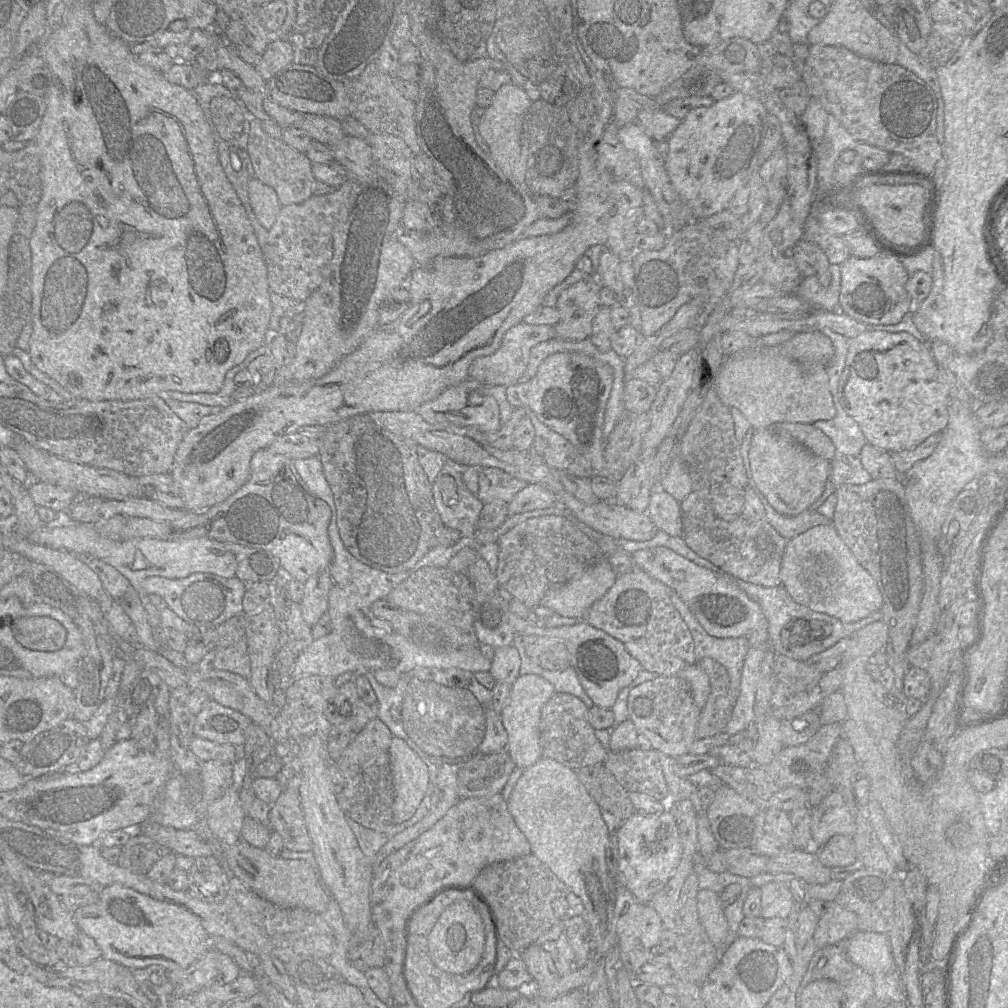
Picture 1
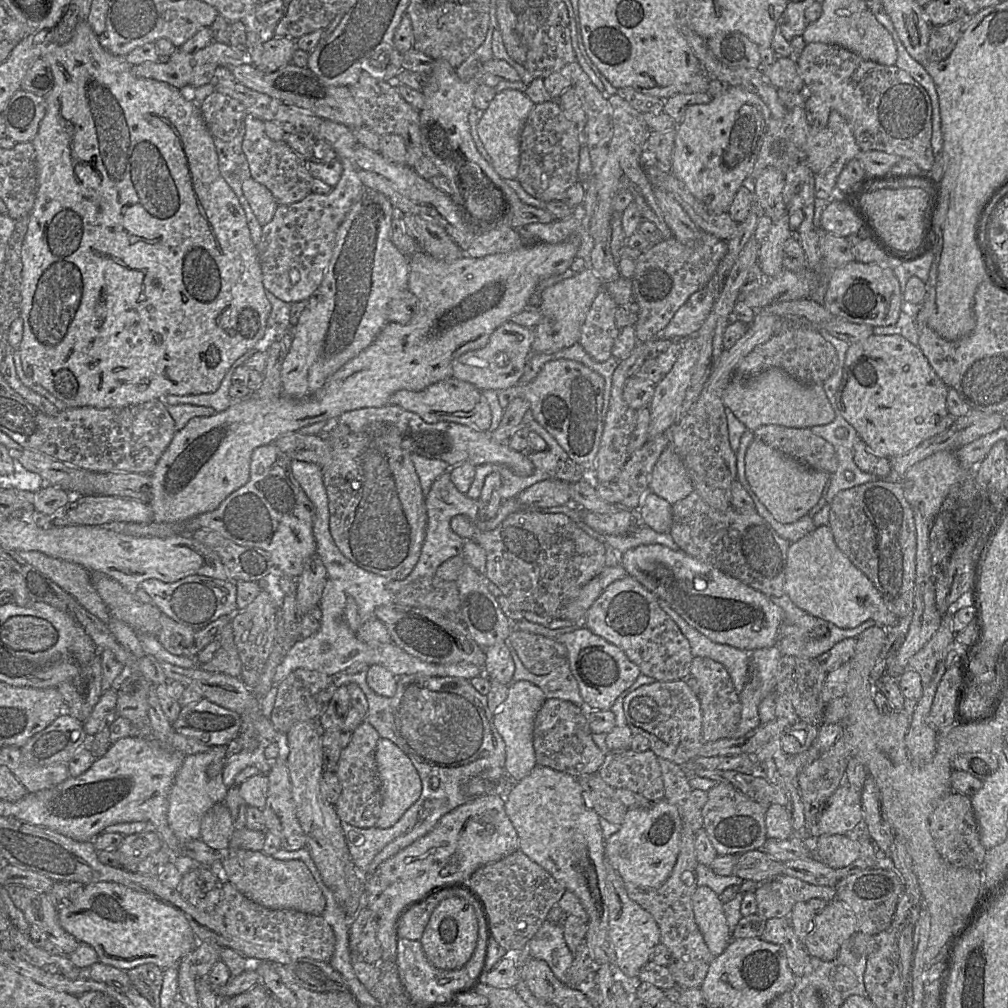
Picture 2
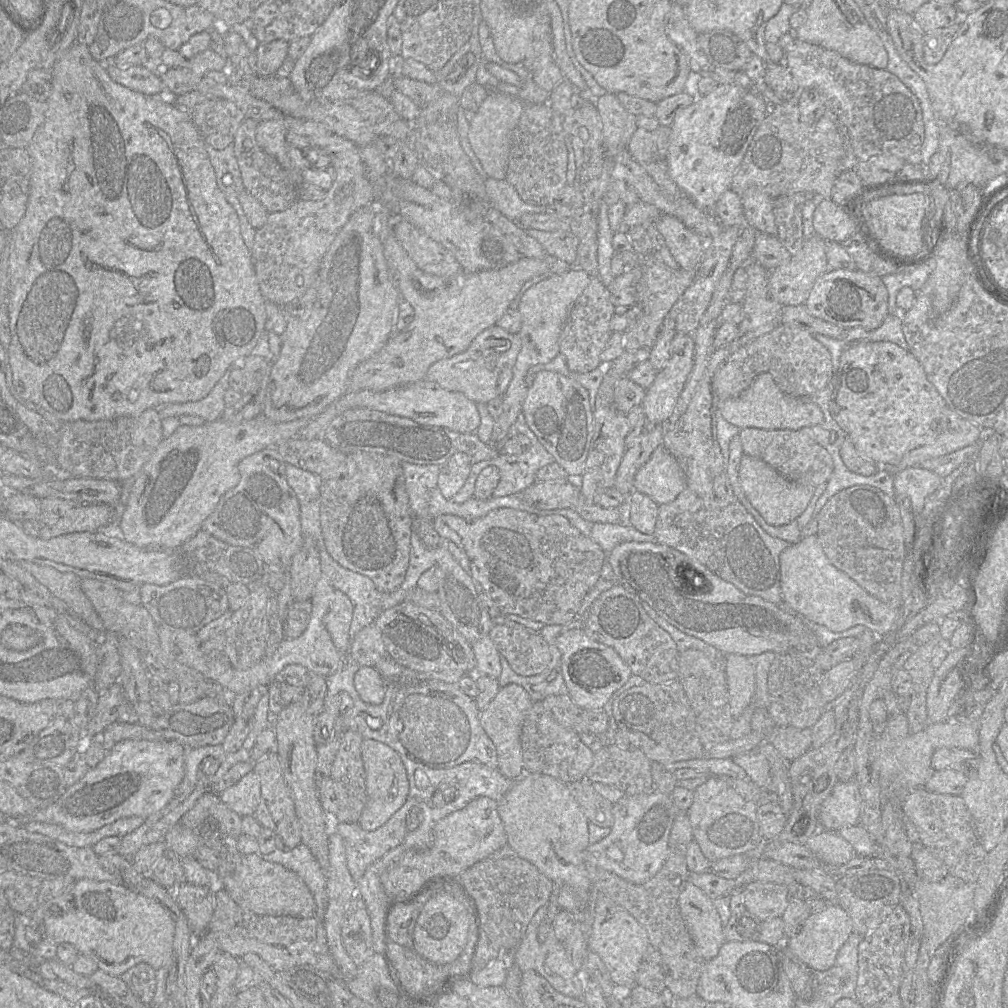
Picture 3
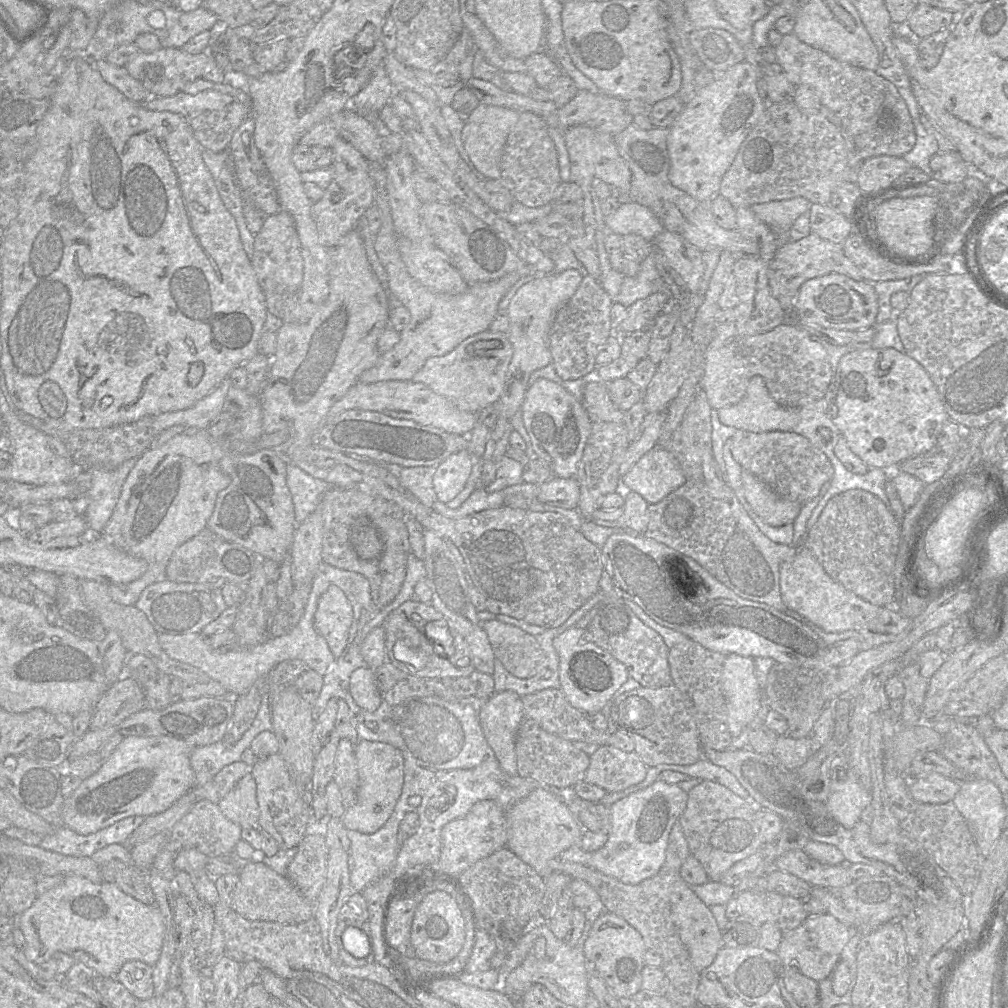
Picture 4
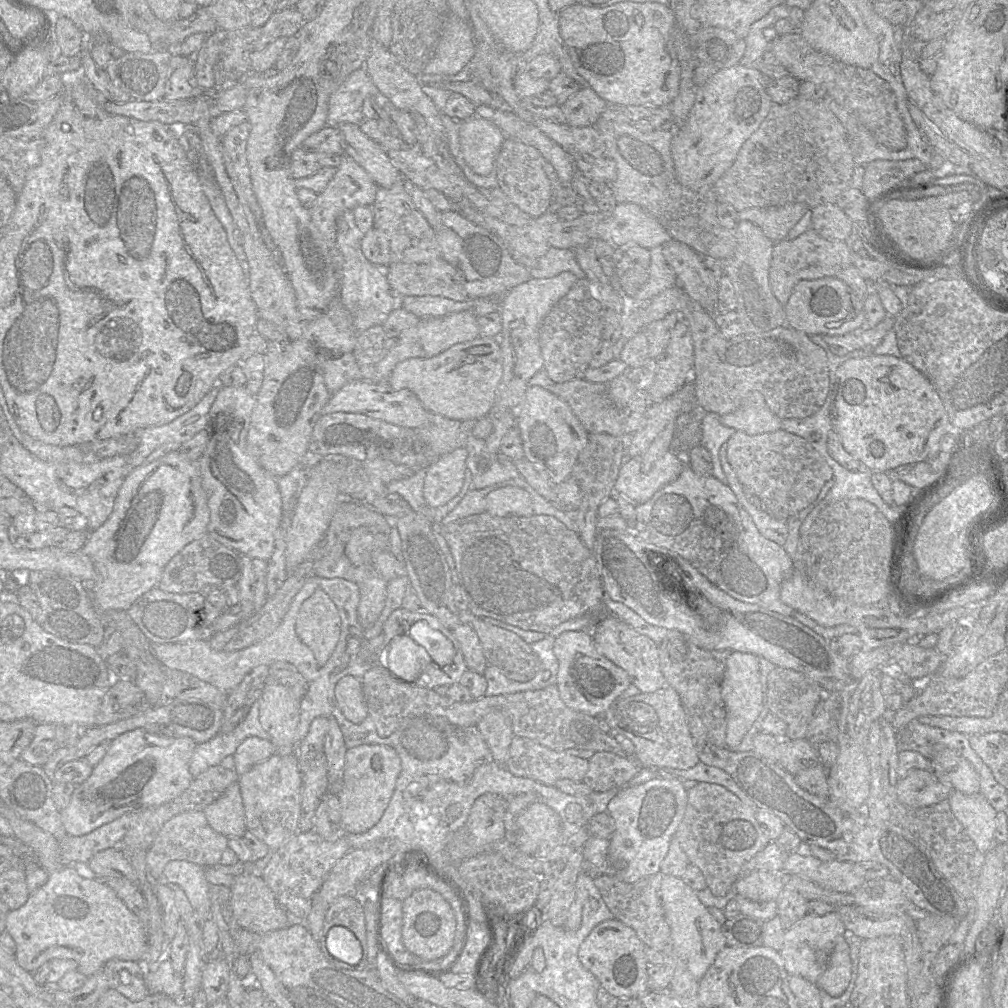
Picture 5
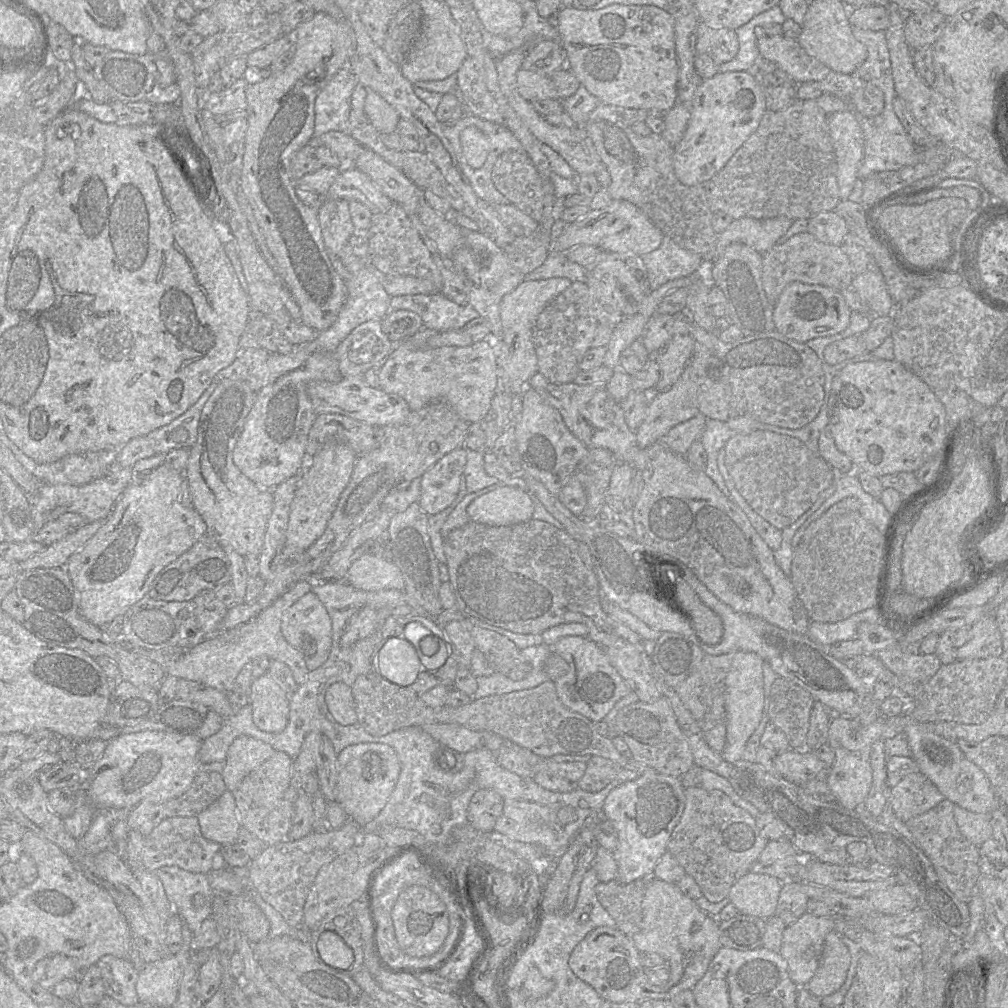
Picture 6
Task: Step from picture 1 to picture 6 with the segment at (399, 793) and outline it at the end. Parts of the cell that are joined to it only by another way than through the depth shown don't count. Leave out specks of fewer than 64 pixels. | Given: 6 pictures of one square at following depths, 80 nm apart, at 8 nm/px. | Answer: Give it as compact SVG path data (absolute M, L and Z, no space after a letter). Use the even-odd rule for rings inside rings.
M359 743L344 748L337 757L337 802L360 827L377 817L390 798L400 774L396 751L383 743Z

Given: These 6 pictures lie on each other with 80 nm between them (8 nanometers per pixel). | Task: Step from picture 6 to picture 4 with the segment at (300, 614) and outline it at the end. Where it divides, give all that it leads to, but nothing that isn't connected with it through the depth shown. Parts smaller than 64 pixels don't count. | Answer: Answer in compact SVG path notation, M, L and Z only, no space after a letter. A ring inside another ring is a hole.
M331 585L319 598L314 614L314 629L327 642L335 659L347 644L353 620L352 607L344 592Z

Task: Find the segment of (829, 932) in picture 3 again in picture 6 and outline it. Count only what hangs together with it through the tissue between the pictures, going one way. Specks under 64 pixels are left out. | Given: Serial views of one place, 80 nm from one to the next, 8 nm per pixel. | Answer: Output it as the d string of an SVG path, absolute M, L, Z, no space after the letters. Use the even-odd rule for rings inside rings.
M806 911L796 922L785 927L779 953L798 987L805 986L815 974L825 937L833 931L834 925L835 917L815 916Z

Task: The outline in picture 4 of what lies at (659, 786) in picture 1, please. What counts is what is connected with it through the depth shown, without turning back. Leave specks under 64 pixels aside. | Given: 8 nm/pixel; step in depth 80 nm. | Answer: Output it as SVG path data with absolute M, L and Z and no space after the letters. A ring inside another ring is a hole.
M603 745L599 746L596 752L590 756L584 781L601 787L607 793L622 791L642 782L646 777L647 769L648 767L635 751L626 752L614 745Z

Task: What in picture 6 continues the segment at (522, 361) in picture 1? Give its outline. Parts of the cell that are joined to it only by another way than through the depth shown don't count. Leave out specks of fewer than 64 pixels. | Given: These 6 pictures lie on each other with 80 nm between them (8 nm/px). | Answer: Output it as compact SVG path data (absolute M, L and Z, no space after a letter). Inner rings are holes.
M488 340L473 342L471 345L465 346L465 347L445 346L445 347L434 348L434 349L414 349L411 346L409 346L407 343L401 342L401 343L395 344L394 349L386 358L382 366L378 369L377 377L378 377L379 387L382 390L384 390L386 393L396 394L401 396L408 403L411 411L417 411L432 401L442 400L446 402L463 420L465 420L469 424L482 423L482 421L484 420L485 416L487 415L491 407L491 401L494 395L496 394L496 388L498 385L497 349L492 348L489 345Z

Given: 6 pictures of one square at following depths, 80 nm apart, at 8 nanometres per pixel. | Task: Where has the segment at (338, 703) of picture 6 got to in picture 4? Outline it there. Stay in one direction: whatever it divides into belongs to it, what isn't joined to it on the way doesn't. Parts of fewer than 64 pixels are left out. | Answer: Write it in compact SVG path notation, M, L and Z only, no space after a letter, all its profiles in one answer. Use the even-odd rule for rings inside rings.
M360 667L351 674L349 681L349 690L355 702L370 712L376 711L381 704L374 670Z

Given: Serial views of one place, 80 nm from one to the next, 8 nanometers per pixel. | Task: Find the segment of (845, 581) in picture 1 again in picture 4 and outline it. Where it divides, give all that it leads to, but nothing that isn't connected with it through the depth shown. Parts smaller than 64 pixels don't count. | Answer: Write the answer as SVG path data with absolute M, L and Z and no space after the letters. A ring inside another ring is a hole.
M802 545L791 560L780 565L780 593L784 604L809 619L826 632L855 630L862 637L863 646L878 646L894 641L911 624L913 619L901 615L895 607L873 605L833 580Z

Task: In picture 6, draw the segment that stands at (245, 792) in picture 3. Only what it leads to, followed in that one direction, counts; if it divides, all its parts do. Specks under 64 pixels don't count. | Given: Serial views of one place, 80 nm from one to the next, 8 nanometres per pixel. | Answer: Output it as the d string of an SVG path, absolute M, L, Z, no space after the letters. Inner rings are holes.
M225 790L197 819L205 839L221 845L236 842L241 825L232 791Z

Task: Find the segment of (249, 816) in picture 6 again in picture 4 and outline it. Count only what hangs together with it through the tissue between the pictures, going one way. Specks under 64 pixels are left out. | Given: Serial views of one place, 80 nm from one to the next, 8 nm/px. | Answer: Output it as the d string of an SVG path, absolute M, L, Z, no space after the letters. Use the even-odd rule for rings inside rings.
M279 754L259 759L250 768L257 787L259 818L257 827L268 832L280 850L297 847L310 826L310 808L299 794L288 767Z

